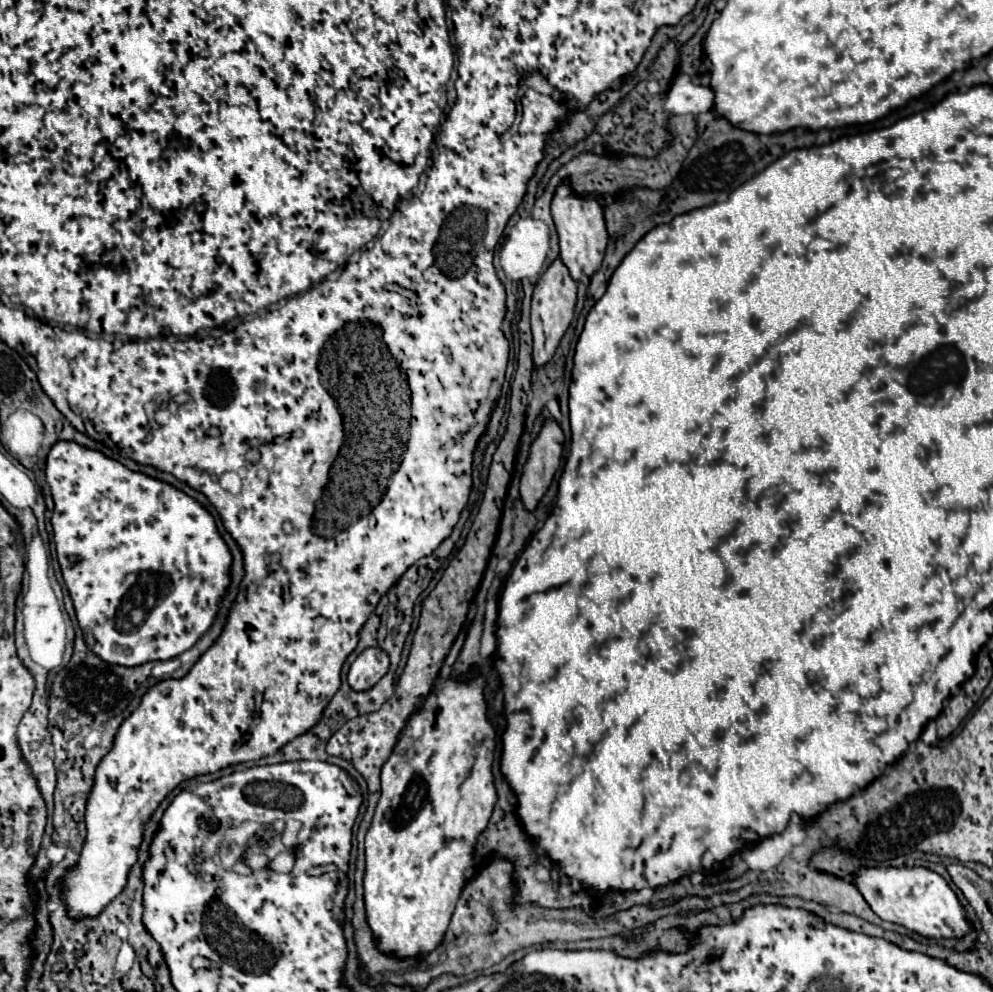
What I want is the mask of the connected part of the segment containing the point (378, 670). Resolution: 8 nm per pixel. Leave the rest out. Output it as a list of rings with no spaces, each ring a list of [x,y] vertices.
[[[366,648],[358,658],[352,662],[348,672],[348,684],[352,690],[364,692],[378,684],[378,680],[388,672],[390,658],[380,648]]]

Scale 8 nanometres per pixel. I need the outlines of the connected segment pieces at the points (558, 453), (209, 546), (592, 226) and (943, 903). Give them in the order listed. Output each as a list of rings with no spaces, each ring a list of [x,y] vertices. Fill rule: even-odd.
[[[544,422],[540,436],[530,446],[530,456],[520,482],[520,494],[526,510],[534,512],[542,496],[548,492],[562,460],[564,434],[556,422]]]
[[[58,440],[50,448],[48,458],[46,458],[46,480],[52,490],[52,498],[54,498],[52,526],[54,526],[58,562],[62,566],[62,576],[68,586],[70,598],[74,600],[76,618],[84,632],[84,640],[86,640],[88,648],[96,656],[104,658],[104,662],[120,664],[120,666],[140,666],[140,664],[154,662],[154,660],[170,660],[170,658],[176,658],[178,654],[190,650],[206,634],[206,630],[214,624],[218,608],[220,608],[220,600],[226,596],[230,582],[232,582],[232,576],[230,576],[232,554],[230,554],[224,538],[220,536],[212,514],[198,500],[194,500],[186,492],[174,488],[172,484],[150,478],[142,472],[132,472],[118,460],[108,458],[98,450],[90,450],[86,446],[80,446],[76,442],[68,442],[68,440]]]
[[[560,184],[556,196],[552,200],[552,216],[556,222],[558,238],[560,238],[560,260],[570,270],[570,276],[580,282],[582,278],[592,278],[602,268],[602,258],[608,244],[608,234],[604,226],[602,206],[594,196],[578,198],[570,194],[568,184]]]
[[[862,866],[858,870],[858,878],[854,878],[856,888],[868,902],[868,906],[888,922],[896,922],[906,926],[912,932],[918,932],[926,938],[958,938],[964,936],[970,928],[966,912],[962,904],[958,902],[952,888],[946,884],[946,880],[924,868],[924,866]]]

